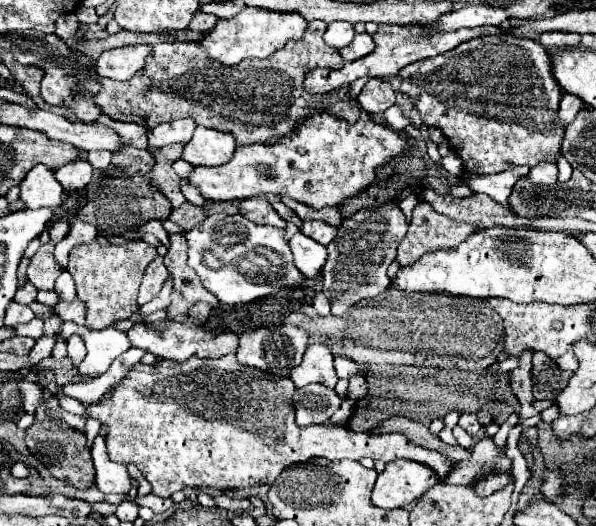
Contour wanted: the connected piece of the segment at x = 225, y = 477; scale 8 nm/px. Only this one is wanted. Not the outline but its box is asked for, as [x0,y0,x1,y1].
[87,354,453,498]

